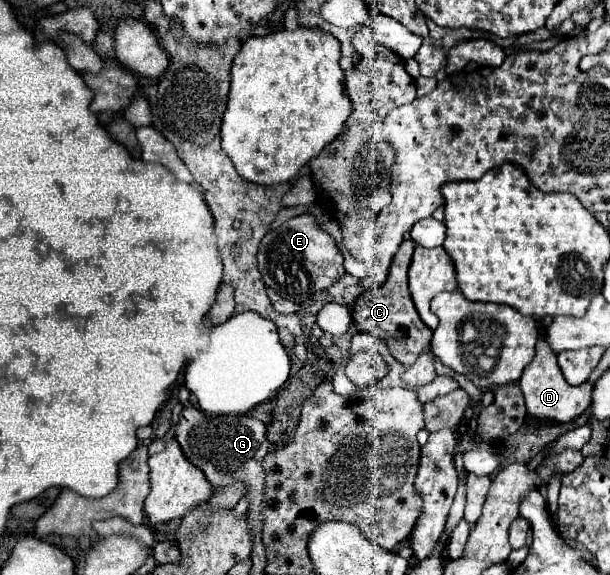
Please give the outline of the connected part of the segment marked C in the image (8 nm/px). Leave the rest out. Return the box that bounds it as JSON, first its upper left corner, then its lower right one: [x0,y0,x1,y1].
[353,239,433,367]

